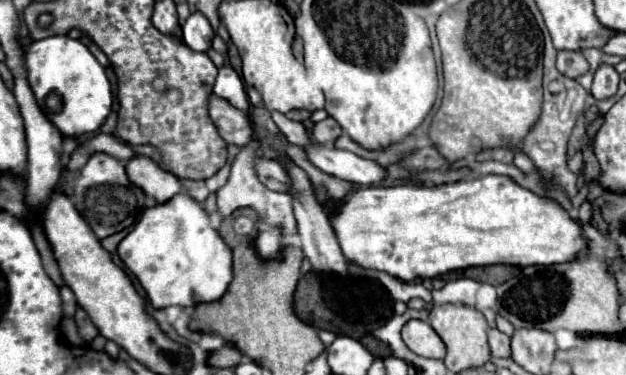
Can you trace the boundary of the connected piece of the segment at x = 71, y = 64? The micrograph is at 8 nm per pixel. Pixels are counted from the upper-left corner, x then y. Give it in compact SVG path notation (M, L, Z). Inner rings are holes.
M68 35L34 41L26 51L26 71L38 105L50 115L62 135L78 137L100 129L112 109L110 81L104 67L82 41Z

